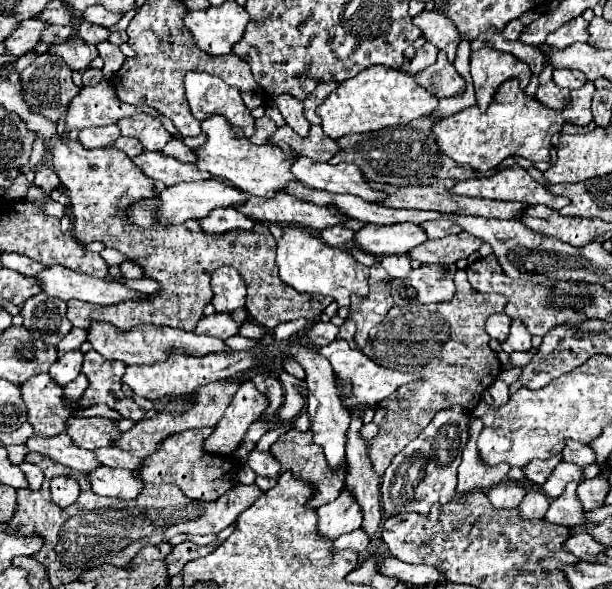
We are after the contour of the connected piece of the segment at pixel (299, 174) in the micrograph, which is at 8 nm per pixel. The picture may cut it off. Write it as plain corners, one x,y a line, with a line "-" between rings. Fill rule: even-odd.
298,156
292,164
292,174
296,180
310,188
328,190
334,194
356,194
368,202
384,200
386,194
372,190
364,174
354,164
326,164
326,162
312,162
310,158

